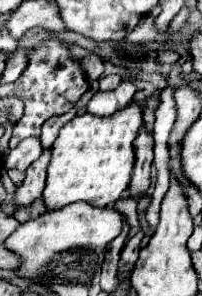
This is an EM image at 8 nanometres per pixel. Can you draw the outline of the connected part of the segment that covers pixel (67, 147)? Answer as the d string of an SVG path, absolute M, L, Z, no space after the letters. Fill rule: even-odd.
M135 103L113 113L111 117L95 117L85 113L63 125L51 147L47 185L41 195L47 211L57 211L57 207L61 209L75 201L85 201L93 207L113 207L129 187L135 163L133 141L141 125L143 115Z

